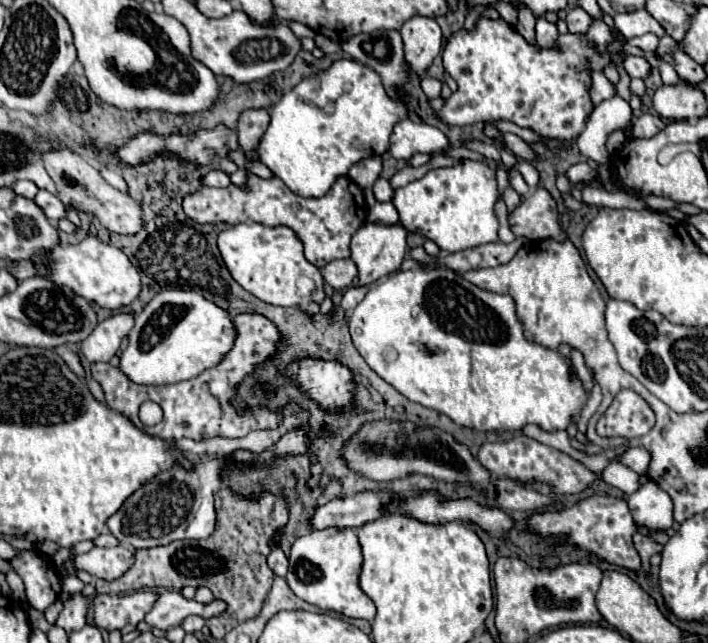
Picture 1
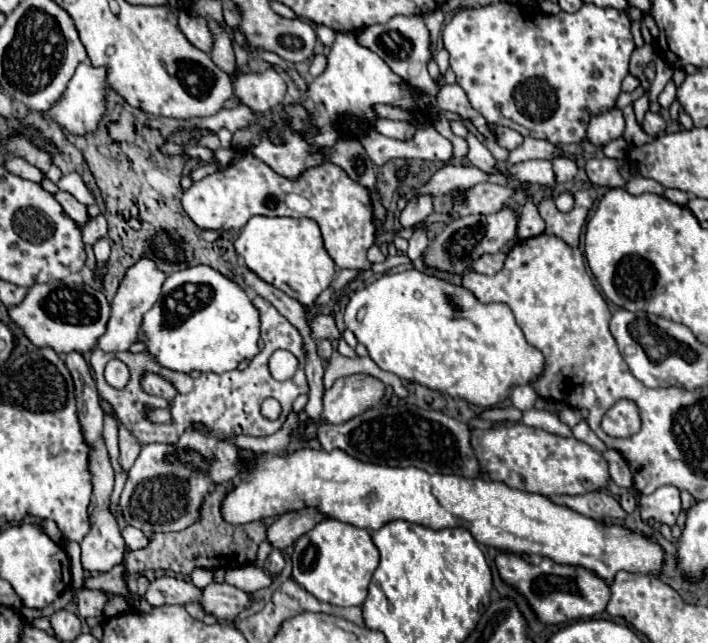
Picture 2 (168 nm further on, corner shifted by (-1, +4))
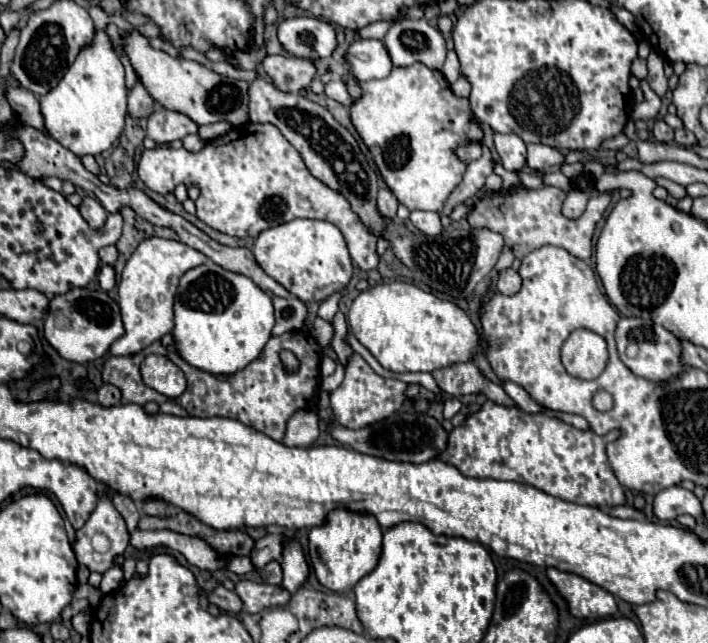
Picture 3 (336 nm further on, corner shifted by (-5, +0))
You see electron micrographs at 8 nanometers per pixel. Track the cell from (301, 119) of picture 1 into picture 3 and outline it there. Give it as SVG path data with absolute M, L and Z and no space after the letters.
M381 40L353 42L345 54L345 60L351 66L351 74L357 82L371 78L385 78L393 68Z

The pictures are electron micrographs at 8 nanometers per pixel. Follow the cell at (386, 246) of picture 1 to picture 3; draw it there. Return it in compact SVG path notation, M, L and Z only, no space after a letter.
M423 64L393 68L387 78L369 80L361 88L363 96L353 104L351 120L373 152L383 180L409 210L439 212L465 174L465 164L453 150L459 144L483 138L469 102L451 92L441 72Z

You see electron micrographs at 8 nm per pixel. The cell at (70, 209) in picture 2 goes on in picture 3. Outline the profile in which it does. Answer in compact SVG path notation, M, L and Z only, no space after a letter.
M83 198L81 206L79 206L79 214L85 218L85 222L91 226L91 228L101 228L105 218L107 218L107 212L105 208L95 200L95 198Z

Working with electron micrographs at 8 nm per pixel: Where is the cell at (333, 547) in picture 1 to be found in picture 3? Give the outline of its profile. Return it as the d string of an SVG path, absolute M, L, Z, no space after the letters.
M333 510L325 526L315 526L309 532L307 558L319 584L337 594L349 594L363 576L377 568L381 554L381 534L383 532L373 516Z

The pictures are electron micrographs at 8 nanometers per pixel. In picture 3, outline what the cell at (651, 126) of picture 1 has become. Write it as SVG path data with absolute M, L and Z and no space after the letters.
M657 120L655 126L653 126L653 138L659 140L659 142L671 144L673 142L673 128L667 126L663 120Z

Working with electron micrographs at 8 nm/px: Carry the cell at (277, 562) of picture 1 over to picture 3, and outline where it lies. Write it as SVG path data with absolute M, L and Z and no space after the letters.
M269 562L265 568L259 570L259 576L267 584L281 584L281 580L283 580L283 568L281 568L279 562Z

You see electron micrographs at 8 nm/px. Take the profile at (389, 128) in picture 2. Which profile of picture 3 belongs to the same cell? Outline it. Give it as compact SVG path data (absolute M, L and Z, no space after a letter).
M331 80L325 84L325 94L333 100L337 100L339 104L343 104L345 108L351 108L355 104L355 100L349 96L347 86L343 84L343 80Z

